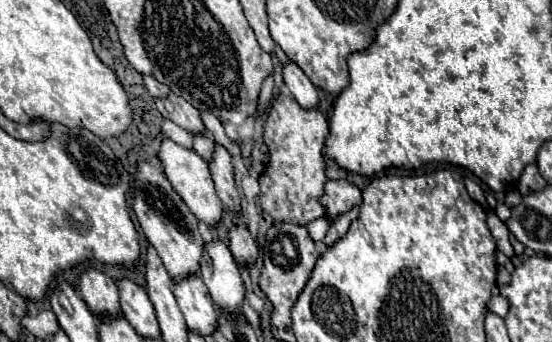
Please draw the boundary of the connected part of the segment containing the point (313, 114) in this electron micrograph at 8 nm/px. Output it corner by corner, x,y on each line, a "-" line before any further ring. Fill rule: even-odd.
281,94
273,98
263,126
263,142
269,148
269,166
259,176
259,202
275,222
305,226
307,222
325,214
321,204
317,204
317,198
327,182
325,158
321,156
327,132
327,118
321,114
321,110
301,108
293,98
285,98

